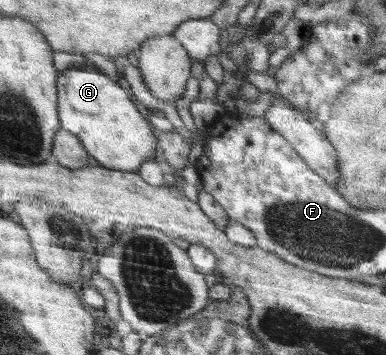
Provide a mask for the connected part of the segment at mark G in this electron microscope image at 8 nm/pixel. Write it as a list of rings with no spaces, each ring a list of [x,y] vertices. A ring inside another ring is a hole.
[[[71,69],[60,74],[59,89],[61,129],[77,136],[101,166],[137,172],[145,160],[155,159],[158,142],[151,134],[151,126],[117,81],[99,70]]]

